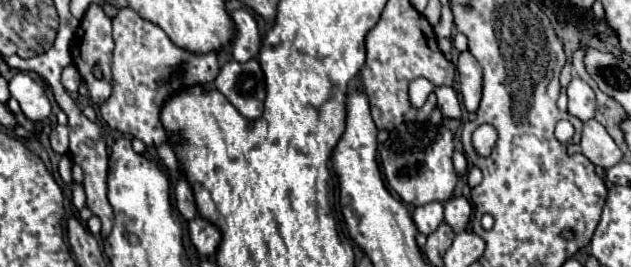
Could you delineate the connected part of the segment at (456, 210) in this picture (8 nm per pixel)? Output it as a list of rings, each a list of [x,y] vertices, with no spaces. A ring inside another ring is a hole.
[[[463,196],[445,202],[445,222],[453,228],[455,234],[467,230],[469,218],[471,218],[471,206]]]

